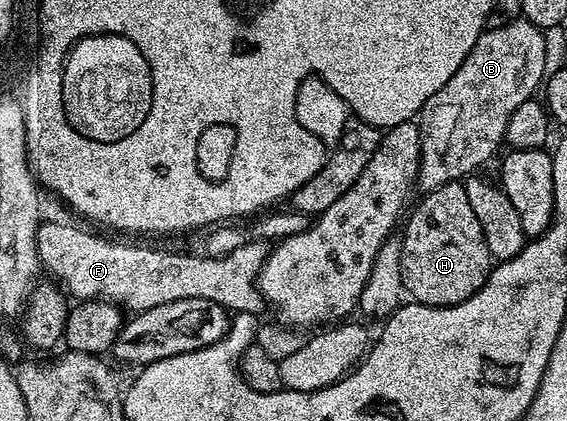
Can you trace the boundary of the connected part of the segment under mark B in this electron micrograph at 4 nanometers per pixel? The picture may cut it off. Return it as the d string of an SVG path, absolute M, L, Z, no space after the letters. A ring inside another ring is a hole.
M523 18L515 20L511 24L492 26L477 39L477 43L474 44L473 50L466 56L464 63L461 67L454 72L453 78L449 79L448 83L445 83L441 87L440 91L434 92L433 95L426 100L422 108L417 114L417 124L419 126L419 138L421 139L422 155L419 157L419 173L416 177L416 186L418 190L423 193L428 193L435 190L439 186L443 186L448 181L462 180L467 176L470 176L479 166L485 161L489 160L493 153L498 149L499 145L505 139L505 127L508 126L509 118L513 115L513 112L517 111L517 107L525 101L532 100L536 96L535 88L537 90L544 84L545 81L545 39L543 38L543 30L537 28L533 23L529 23Z

